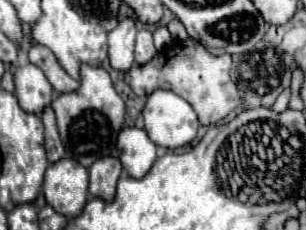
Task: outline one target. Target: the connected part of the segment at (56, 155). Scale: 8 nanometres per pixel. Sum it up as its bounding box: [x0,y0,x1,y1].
[42,107,64,163]

